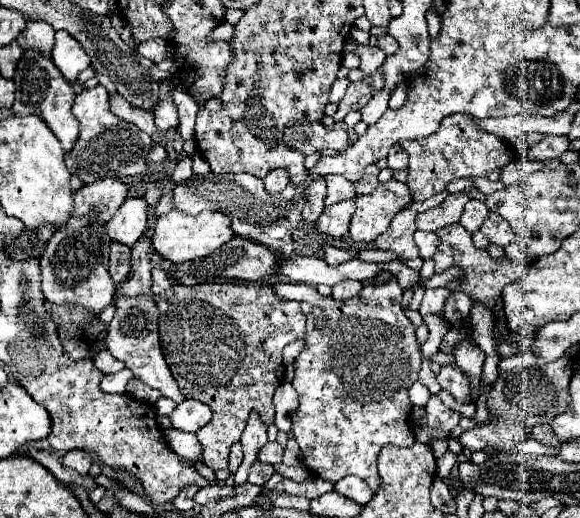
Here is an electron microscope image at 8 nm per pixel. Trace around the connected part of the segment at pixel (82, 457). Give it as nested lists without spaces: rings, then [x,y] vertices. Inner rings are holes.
[[[70,450],[60,458],[62,466],[76,470],[78,474],[88,474],[90,470],[90,454],[86,454],[84,450]]]

